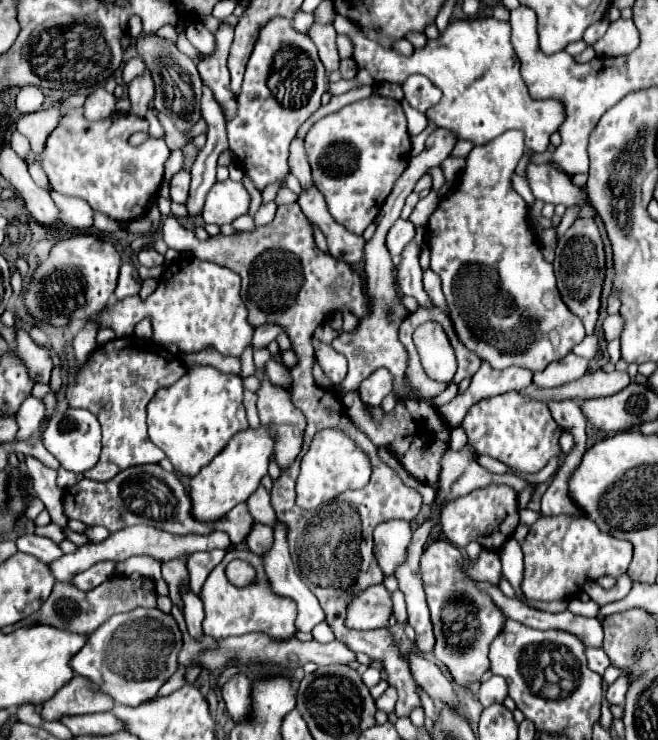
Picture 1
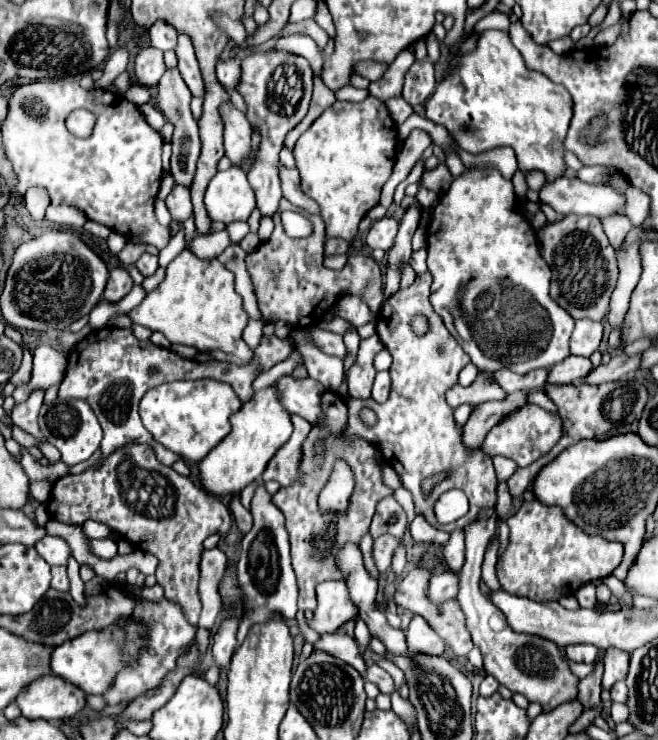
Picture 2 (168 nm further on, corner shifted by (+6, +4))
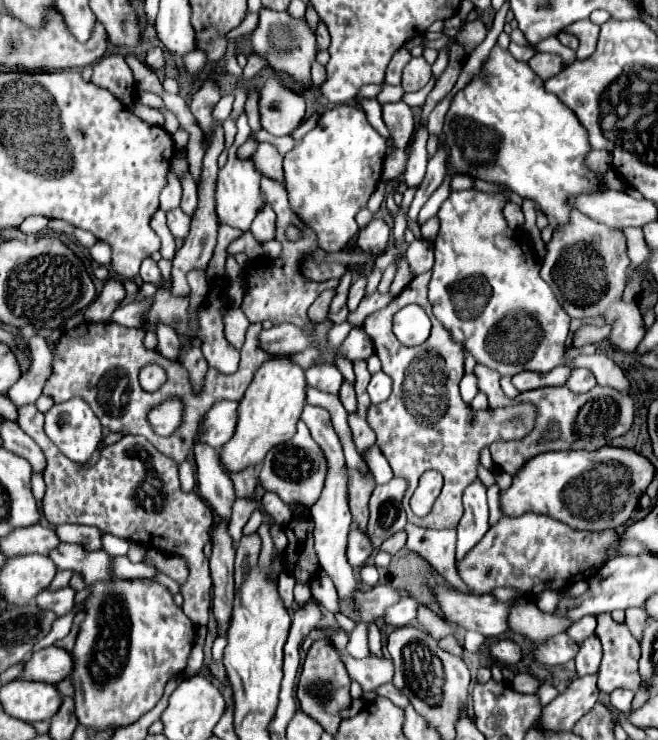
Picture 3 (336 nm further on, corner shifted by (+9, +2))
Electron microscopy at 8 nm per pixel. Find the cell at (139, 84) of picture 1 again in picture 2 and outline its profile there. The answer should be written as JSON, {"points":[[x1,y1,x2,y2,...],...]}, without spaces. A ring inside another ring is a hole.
{"points":[[149,46,135,56,135,76,139,84,155,88,157,80,161,80,163,74,165,74,165,62,161,50]]}

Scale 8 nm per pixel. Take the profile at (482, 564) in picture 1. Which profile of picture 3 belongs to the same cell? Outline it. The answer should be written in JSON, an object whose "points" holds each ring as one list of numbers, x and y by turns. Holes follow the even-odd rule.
{"points":[[406,524,406,546,418,552,430,562,430,566,444,576,458,590,466,590,458,576,454,550,456,550,456,530,422,530,414,524]]}

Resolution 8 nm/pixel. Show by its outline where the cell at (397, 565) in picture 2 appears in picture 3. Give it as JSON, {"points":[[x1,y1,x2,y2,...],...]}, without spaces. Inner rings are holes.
{"points":[[400,530,398,534,394,534,394,536,390,536,382,546,380,546,380,550,384,550,384,552,388,552,388,554,396,554,402,546,404,546,404,542,406,542,406,532,404,530]]}

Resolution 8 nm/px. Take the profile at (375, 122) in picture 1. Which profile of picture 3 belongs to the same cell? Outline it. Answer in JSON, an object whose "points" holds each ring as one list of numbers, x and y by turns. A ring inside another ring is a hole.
{"points":[[338,104,326,108,318,124,284,156,286,192,292,210,318,234,320,248,326,252,340,252,358,232,356,214,366,208,368,198,374,194,382,180,382,166,386,154,386,140,370,126,364,110,354,104]]}

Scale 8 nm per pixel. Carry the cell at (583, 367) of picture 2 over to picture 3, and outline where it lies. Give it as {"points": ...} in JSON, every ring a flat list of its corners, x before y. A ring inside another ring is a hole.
{"points":[[574,368,572,374,566,380,566,386,572,392,588,392,596,386,596,380,594,380,594,374,588,368]]}

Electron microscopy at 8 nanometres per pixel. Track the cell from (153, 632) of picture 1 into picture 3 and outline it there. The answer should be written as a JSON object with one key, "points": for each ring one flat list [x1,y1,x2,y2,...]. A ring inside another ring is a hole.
{"points":[[50,646,40,652,36,652,28,662,24,670,26,680,38,680,48,684,58,684,64,678,68,678,74,672,74,656,72,652]]}

